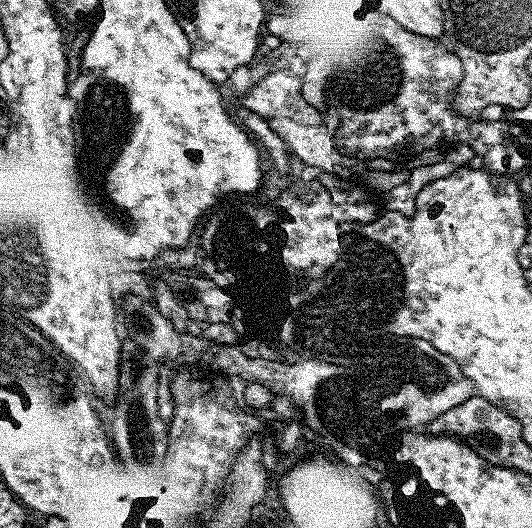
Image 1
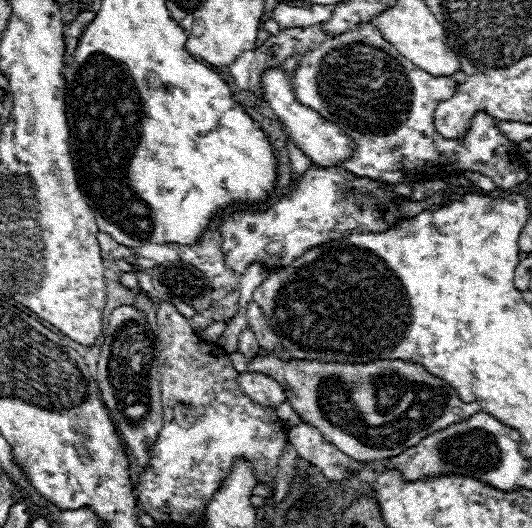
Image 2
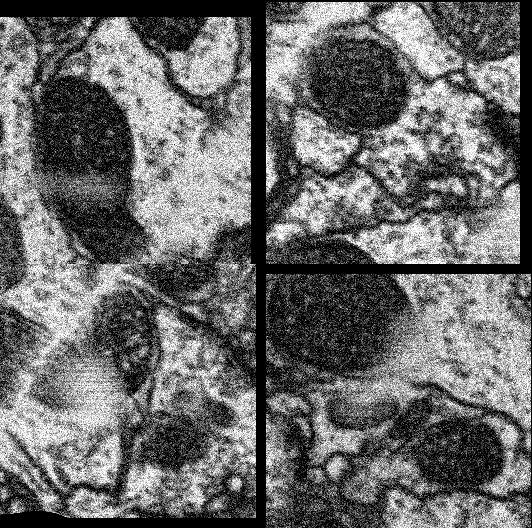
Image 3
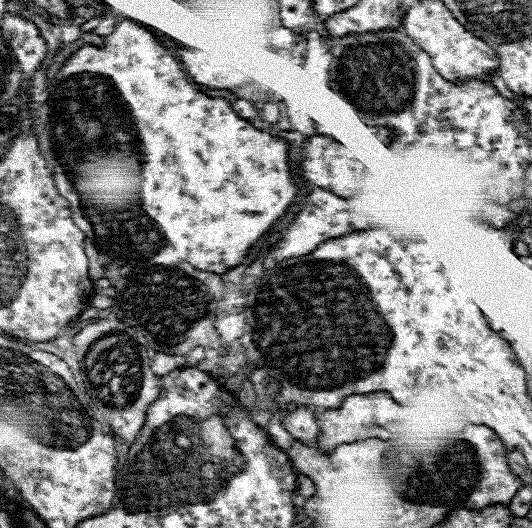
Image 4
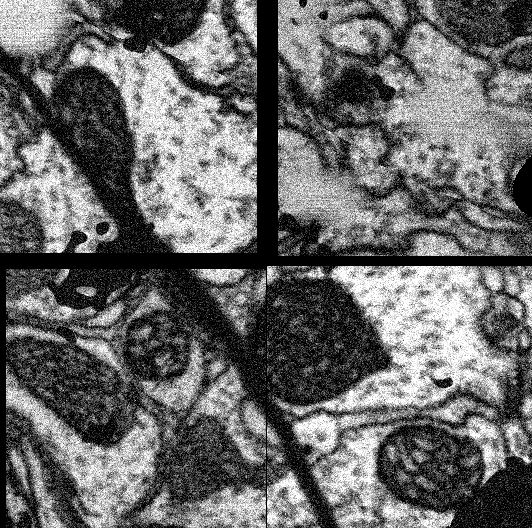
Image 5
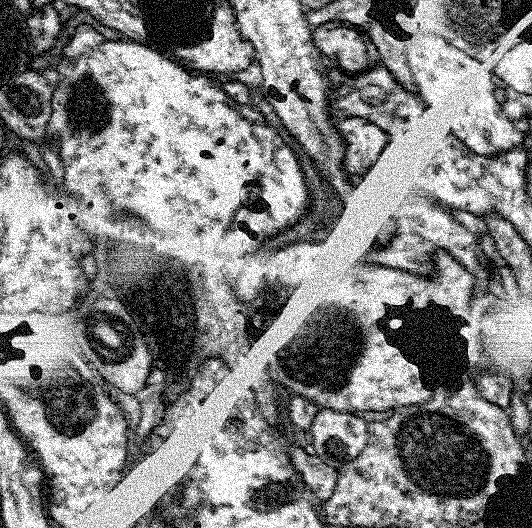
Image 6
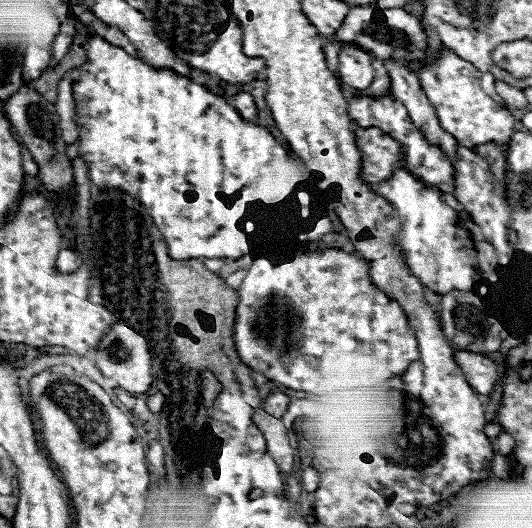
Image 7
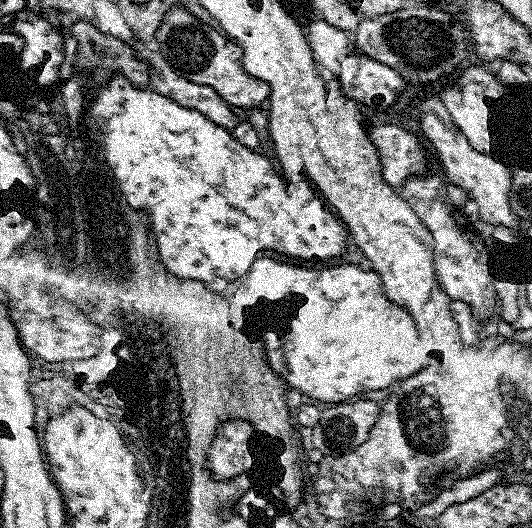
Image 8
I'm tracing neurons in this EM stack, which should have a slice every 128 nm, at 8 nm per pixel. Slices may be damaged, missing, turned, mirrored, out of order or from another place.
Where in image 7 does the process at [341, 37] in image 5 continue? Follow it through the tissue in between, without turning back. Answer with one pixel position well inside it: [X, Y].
[354, 68]

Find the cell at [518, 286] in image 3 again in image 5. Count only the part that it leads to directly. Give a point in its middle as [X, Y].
[504, 321]

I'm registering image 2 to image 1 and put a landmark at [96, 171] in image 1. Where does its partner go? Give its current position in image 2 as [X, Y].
[93, 155]

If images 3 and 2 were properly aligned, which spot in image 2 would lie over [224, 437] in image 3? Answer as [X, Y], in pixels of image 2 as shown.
[229, 456]

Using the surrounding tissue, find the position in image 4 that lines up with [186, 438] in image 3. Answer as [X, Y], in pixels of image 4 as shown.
[180, 471]

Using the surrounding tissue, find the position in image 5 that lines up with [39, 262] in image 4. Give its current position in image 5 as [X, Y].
[65, 231]

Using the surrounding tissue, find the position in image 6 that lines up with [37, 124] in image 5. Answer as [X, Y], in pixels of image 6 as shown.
[2, 124]

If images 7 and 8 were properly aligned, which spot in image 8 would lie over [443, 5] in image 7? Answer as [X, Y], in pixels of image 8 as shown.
[453, 1]

